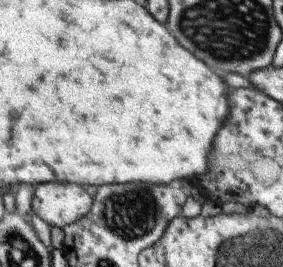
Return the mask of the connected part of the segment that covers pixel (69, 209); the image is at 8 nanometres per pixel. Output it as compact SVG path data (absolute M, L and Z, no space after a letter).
M48 182L34 186L31 208L51 227L64 229L87 216L93 203L94 198L82 184Z

